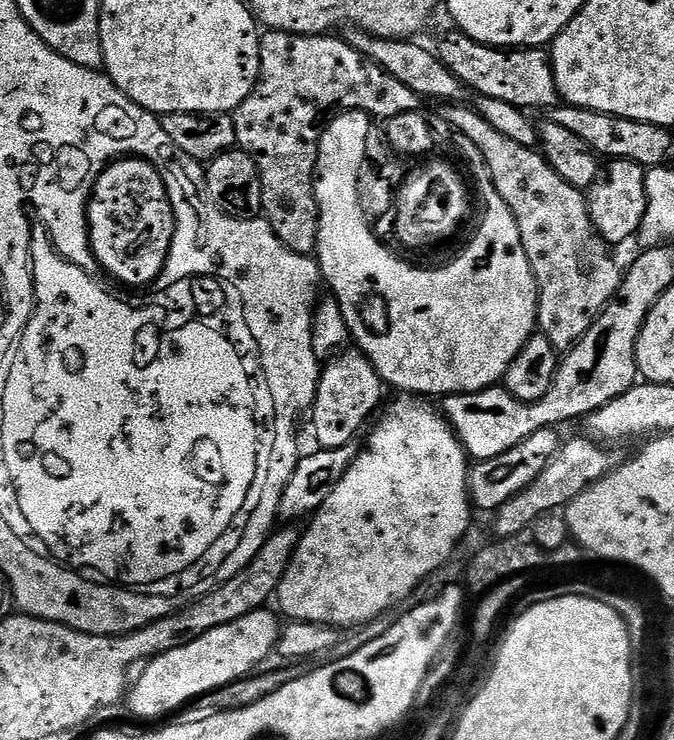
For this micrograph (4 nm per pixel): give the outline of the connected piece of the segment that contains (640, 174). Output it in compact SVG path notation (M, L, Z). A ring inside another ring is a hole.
M613 159L612 164L603 169L602 175L591 188L587 189L588 213L592 216L592 225L599 232L604 243L609 246L630 241L642 226L643 216L648 204L649 177L645 165L632 160Z

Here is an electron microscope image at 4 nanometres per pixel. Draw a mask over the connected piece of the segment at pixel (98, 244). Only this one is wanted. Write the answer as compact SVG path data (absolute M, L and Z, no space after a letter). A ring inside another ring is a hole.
M137 157L121 158L105 168L93 185L88 209L89 240L101 269L130 286L147 287L155 283L169 256L176 229L176 215L161 176L151 163Z

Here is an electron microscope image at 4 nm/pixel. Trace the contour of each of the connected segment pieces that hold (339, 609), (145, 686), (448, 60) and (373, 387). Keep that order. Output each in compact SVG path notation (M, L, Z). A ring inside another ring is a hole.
M400 394L395 398L397 400L388 409L385 407L379 413L379 416L381 415L380 421L378 421L378 416L375 421L375 424L377 423L376 429L368 436L368 445L365 443L361 447L360 453L356 455L350 466L350 470L346 470L346 474L342 474L338 486L334 486L334 490L330 490L326 502L322 502L322 506L317 508L311 519L307 521L307 524L309 523L308 529L306 527L303 529L300 544L296 547L294 558L290 562L278 589L278 601L280 600L281 608L279 611L285 617L288 615L289 621L301 620L311 624L326 624L337 630L345 630L344 628L352 628L355 624L364 624L367 620L382 615L387 608L392 608L399 600L406 599L431 572L438 571L451 558L452 551L459 546L460 539L467 534L468 527L472 524L474 505L472 497L468 495L470 457L464 451L464 446L456 437L452 427L445 420L443 411L438 410L437 405L436 408L432 405L435 403L415 394Z
M268 611L251 612L246 614L246 618L238 618L238 622L218 626L214 630L194 638L194 642L190 642L186 646L171 648L160 656L152 657L143 665L144 673L137 680L135 677L134 683L127 693L126 705L128 704L129 710L144 720L156 720L159 716L168 716L171 712L178 711L183 704L188 704L191 700L206 695L207 692L216 692L219 688L224 688L227 684L232 684L235 680L250 675L271 652L277 651L280 643L281 617L275 611L273 611L274 613Z
M451 31L441 38L438 55L440 61L461 80L465 89L472 91L473 88L480 96L513 104L521 110L551 110L557 107L560 92L556 88L556 79L552 73L552 61L544 48L491 48L489 44L478 43L465 32Z
M344 350L333 355L320 369L316 400L310 409L312 428L316 431L317 445L320 448L337 448L353 443L357 439L356 435L359 434L360 427L368 419L371 421L374 413L381 407L380 399L383 398L384 392L386 393L384 381L363 352L348 351Z

